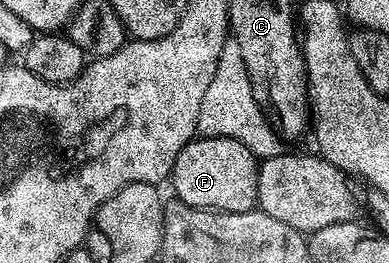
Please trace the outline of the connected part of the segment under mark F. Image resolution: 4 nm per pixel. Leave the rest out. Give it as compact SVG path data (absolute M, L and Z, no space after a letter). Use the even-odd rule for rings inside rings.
M201 136L189 141L175 166L171 177L172 195L183 201L189 208L212 208L214 212L252 212L257 203L257 170L259 161L256 156L235 142L235 138L222 136Z

